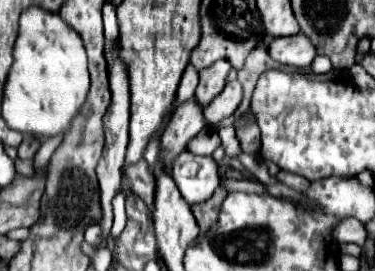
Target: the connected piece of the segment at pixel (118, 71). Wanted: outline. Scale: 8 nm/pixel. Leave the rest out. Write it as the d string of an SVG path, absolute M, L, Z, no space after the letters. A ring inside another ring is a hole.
M119 48L115 50L115 60L113 60L113 66L109 68L109 88L111 88L111 104L103 118L105 148L103 148L103 156L97 164L97 178L99 178L99 188L101 188L101 208L103 208L101 228L103 228L105 238L109 236L109 230L111 230L111 222L113 222L111 200L117 194L117 188L121 188L121 168L125 162L125 150L127 150L127 142L129 142L129 98L131 98L131 94L129 94L127 66L119 58Z

